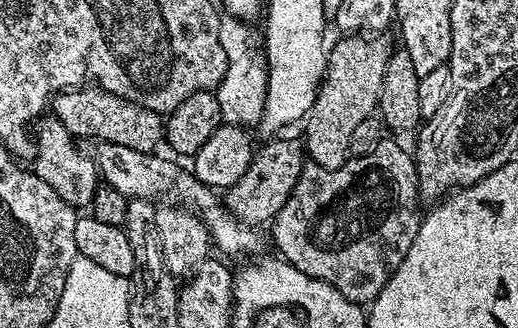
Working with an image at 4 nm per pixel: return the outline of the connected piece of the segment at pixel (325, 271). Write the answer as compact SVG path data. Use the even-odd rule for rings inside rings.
M353 157L353 167L349 167L349 195L337 203L337 211L333 215L293 215L293 207L297 203L287 203L283 209L273 218L271 230L273 230L273 243L277 246L276 254L286 259L299 273L307 273L307 277L315 277L343 293L347 301L362 305L372 304L377 294L383 289L383 285L399 269L403 257L407 257L407 249L411 249L411 241L415 241L417 229L421 226L422 216L417 207L410 211L393 211L393 207L401 207L401 203L381 203L381 199L389 199L389 195L381 195L381 191L369 191L373 187L373 179L377 179L377 171L385 171L389 175L389 159L369 159L369 167ZM357 171L361 171L361 187L357 187Z

